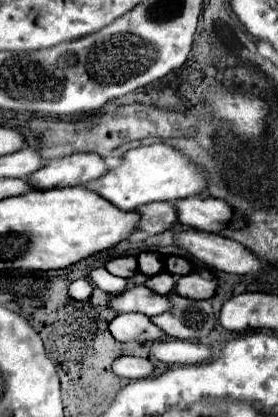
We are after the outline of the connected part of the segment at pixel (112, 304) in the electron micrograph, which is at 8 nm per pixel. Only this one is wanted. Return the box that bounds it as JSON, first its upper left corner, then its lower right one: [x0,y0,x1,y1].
[107,285,171,317]

